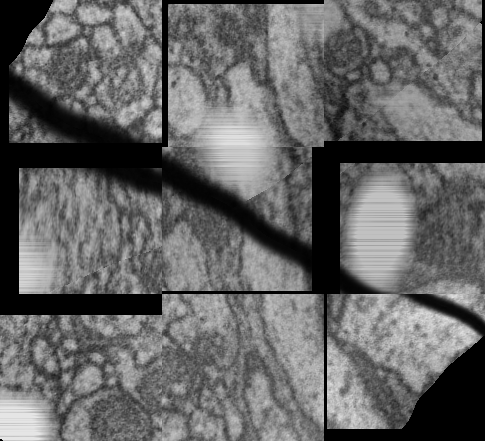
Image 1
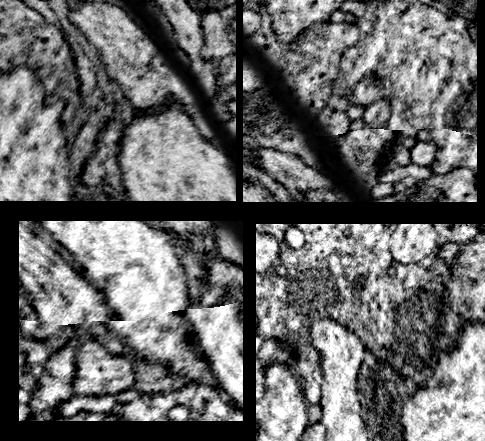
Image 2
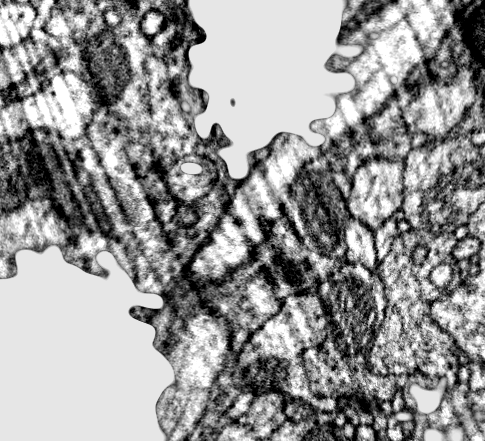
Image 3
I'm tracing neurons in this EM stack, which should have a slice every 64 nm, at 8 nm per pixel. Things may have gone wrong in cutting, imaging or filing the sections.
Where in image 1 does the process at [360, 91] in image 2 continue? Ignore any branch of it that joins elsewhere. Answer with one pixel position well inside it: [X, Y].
[42, 353]

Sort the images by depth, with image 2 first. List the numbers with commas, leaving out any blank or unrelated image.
2, 3, 1

